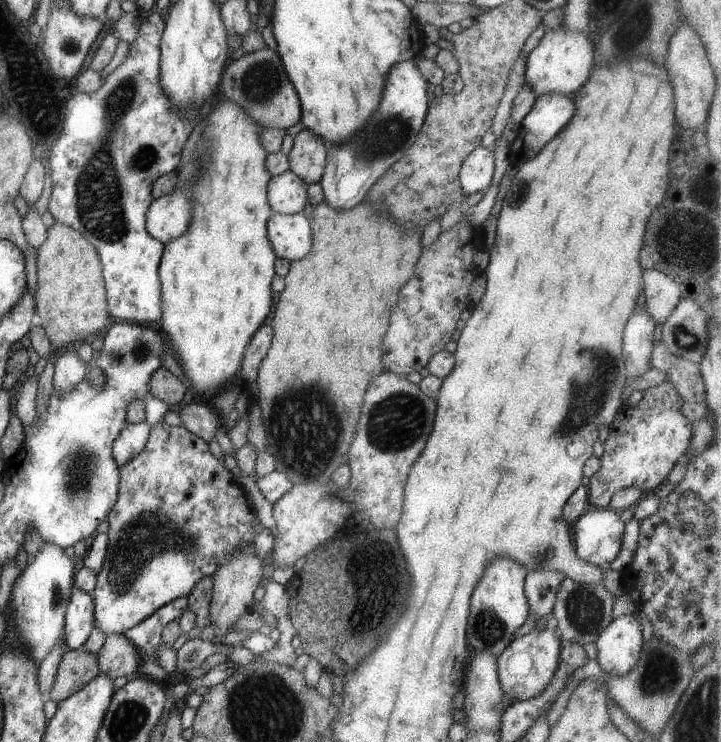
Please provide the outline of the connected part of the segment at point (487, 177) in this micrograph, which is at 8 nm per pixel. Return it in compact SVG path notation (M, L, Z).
M476 147L462 161L458 182L464 196L484 192L490 185L494 172L494 155L491 150Z

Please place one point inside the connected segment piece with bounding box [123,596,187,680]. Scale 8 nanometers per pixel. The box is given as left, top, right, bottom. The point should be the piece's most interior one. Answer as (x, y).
(145, 637)

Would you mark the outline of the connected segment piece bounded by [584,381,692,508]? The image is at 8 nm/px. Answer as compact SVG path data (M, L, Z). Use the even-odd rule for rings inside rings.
M664 381L658 386L647 388L641 392L643 397L635 406L621 406L615 417L608 425L609 436L603 442L600 457L600 468L591 478L586 478L584 483L588 488L588 500L590 507L607 508L612 495L624 487L634 486L646 492L657 488L688 450L690 444L691 426L687 418L681 415L680 407L683 400L677 395L669 382Z

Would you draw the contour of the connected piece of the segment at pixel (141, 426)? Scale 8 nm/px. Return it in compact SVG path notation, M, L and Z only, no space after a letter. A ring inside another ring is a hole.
M125 422L119 435L112 445L112 456L116 466L126 464L132 460L147 443L150 427L144 422Z

